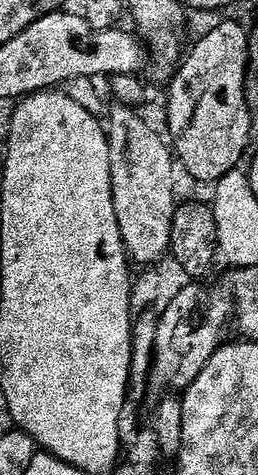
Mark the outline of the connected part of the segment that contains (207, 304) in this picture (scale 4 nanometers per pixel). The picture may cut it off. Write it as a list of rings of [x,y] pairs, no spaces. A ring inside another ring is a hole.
[[[192,282],[181,294],[159,312],[155,357],[151,363],[150,391],[162,398],[168,394],[182,394],[209,366],[209,358],[224,343],[223,335],[227,332],[227,324],[232,323],[235,306],[230,295],[218,292],[215,288],[206,288],[206,283]]]

